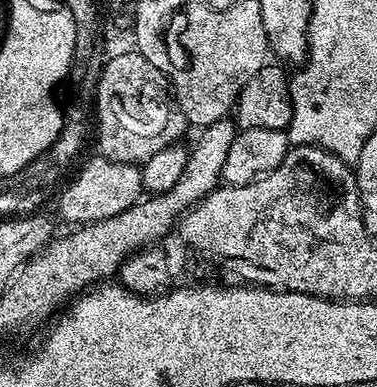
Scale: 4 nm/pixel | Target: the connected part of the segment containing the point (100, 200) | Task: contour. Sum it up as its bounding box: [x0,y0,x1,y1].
[59,155,145,227]

